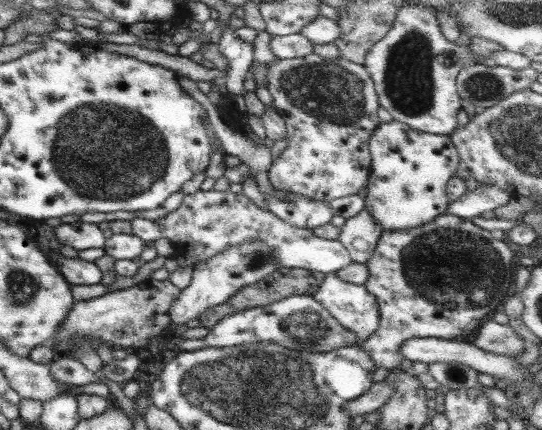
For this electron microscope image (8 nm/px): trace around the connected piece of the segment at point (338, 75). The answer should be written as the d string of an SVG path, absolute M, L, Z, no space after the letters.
M314 53L304 57L273 61L268 69L266 90L272 97L272 106L285 125L286 147L272 161L266 176L276 190L291 192L328 203L334 198L357 194L368 178L370 153L368 138L379 126L378 101L372 79L360 64L345 59L322 59Z

